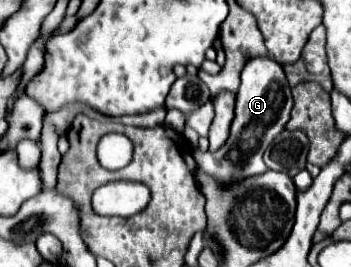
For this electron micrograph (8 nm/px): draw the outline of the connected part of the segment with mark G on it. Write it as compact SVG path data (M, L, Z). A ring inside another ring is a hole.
M268 55L250 59L242 71L240 91L236 95L236 117L232 121L230 139L216 152L194 150L193 157L198 169L216 177L222 183L232 183L264 173L266 165L262 161L262 155L266 151L266 145L278 133L282 133L284 125L290 119L290 109L292 93L282 65Z

